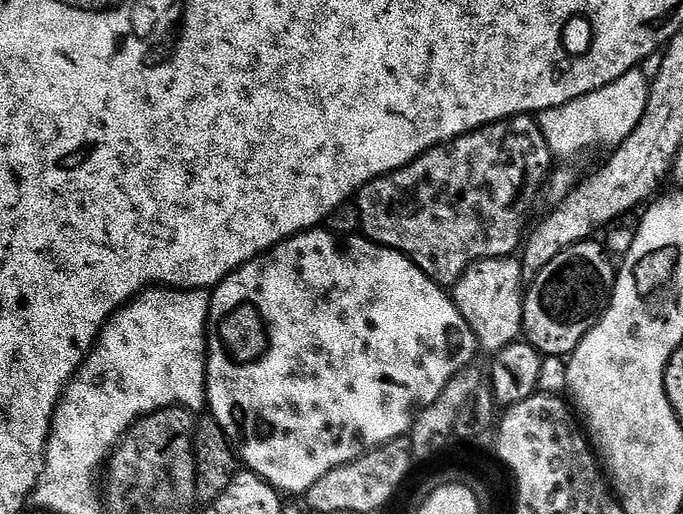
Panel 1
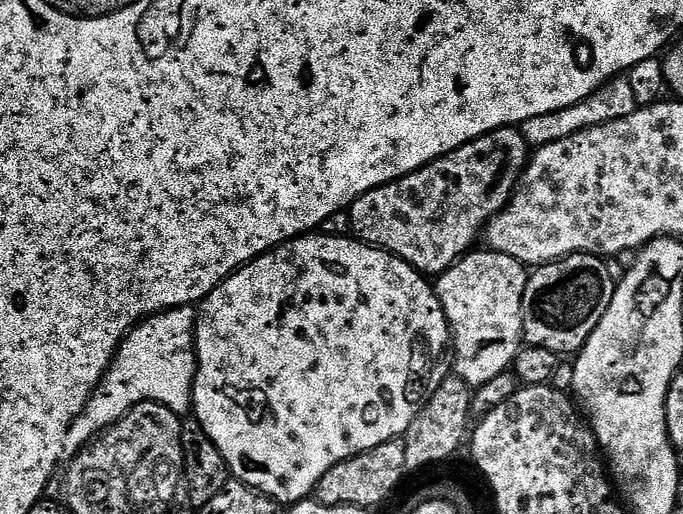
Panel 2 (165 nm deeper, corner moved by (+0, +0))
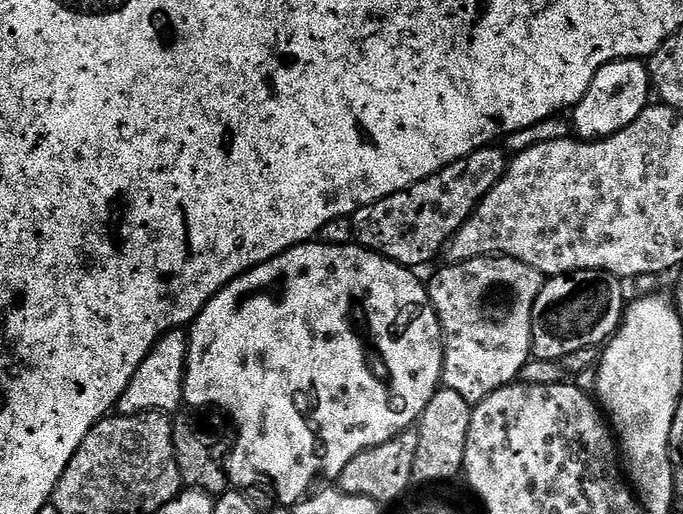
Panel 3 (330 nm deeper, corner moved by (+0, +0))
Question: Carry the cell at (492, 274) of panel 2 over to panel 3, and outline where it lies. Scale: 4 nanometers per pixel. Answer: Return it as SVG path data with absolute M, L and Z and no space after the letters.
M479 256L473 260L467 260L461 264L449 263L448 268L441 272L436 272L432 276L432 281L427 281L428 302L436 311L436 317L440 323L440 335L444 346L444 365L442 366L442 384L443 387L454 390L454 394L460 394L462 398L468 401L469 405L475 406L481 400L486 399L490 394L494 394L500 388L513 383L519 377L520 371L528 363L532 356L532 303L536 301L536 296L540 292L540 287L544 285L545 276L538 270L526 266L526 262L518 262L509 256Z

